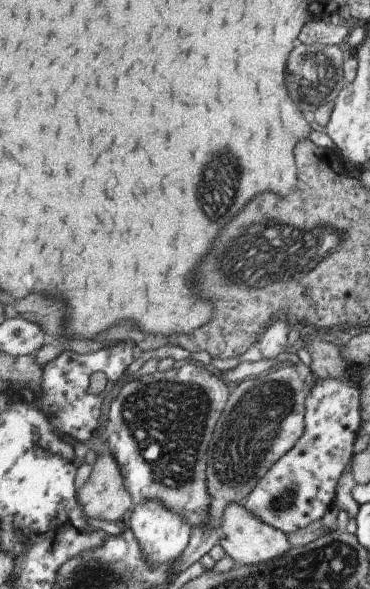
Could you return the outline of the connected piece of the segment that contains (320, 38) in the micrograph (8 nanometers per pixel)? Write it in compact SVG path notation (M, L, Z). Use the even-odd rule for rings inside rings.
M322 19L310 21L308 25L304 25L304 33L300 33L300 43L334 47L334 45L338 45L340 41L344 41L350 35L350 27L352 27L350 21L344 21L338 27L326 25Z

